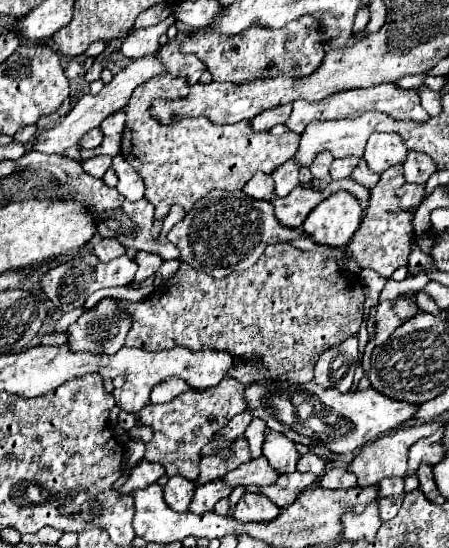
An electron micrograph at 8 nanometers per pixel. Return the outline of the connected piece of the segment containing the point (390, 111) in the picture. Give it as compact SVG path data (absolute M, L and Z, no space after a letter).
M381 83L381 85L375 85L375 87L369 87L369 89L351 89L351 91L339 91L339 93L333 93L317 103L311 103L311 101L301 101L297 99L293 103L293 113L291 117L285 121L285 127L293 133L303 133L305 127L317 119L317 121L325 121L325 119L345 119L345 117L359 117L367 111L381 111L393 119L411 119L411 121L423 121L427 119L427 111L421 107L419 103L419 93L409 89L409 91L403 91L399 87L395 87L393 83Z

